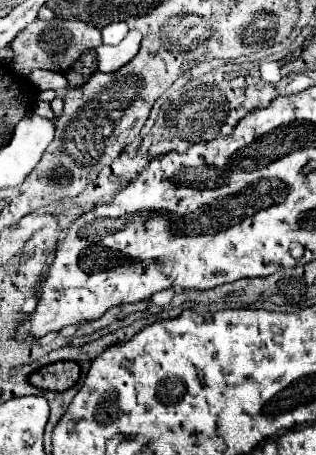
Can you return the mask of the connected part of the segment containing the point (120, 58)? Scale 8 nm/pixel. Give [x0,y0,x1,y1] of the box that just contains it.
[96,31,142,73]

